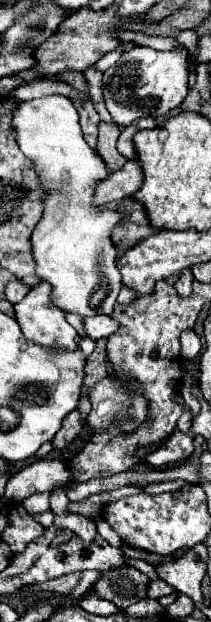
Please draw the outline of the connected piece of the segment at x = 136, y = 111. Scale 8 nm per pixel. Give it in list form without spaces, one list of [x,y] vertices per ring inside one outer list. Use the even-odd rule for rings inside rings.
[[[135,46],[103,72],[103,100],[117,126],[129,126],[137,118],[159,118],[179,108],[187,96],[189,56],[185,50],[157,52],[147,46]]]

